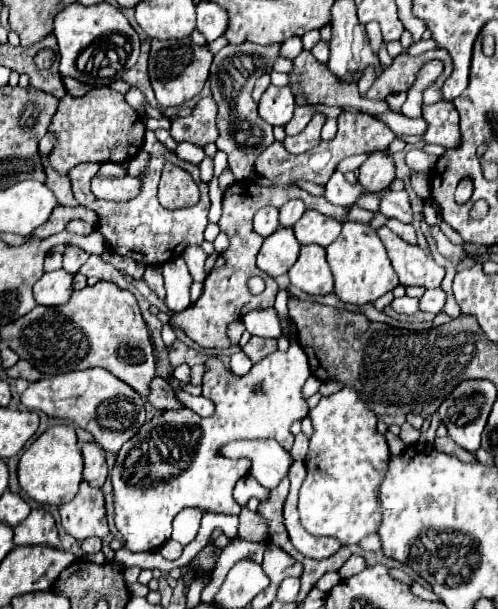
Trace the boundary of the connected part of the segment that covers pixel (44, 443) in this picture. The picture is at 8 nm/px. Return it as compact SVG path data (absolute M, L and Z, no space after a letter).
M55 425L49 427L43 435L39 435L29 449L19 459L19 483L21 489L39 503L59 505L71 501L77 495L83 471L83 457L81 449L77 447L77 435L73 425Z

